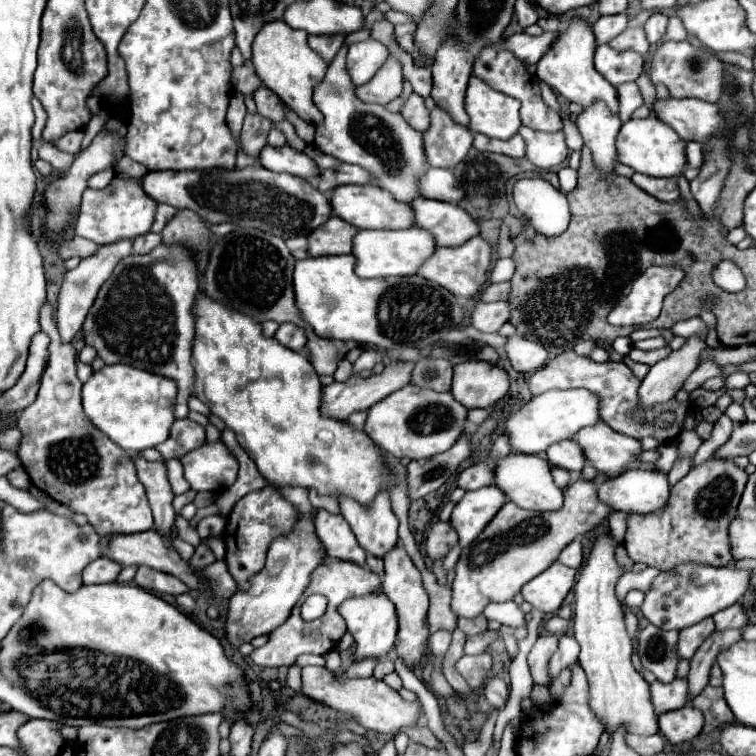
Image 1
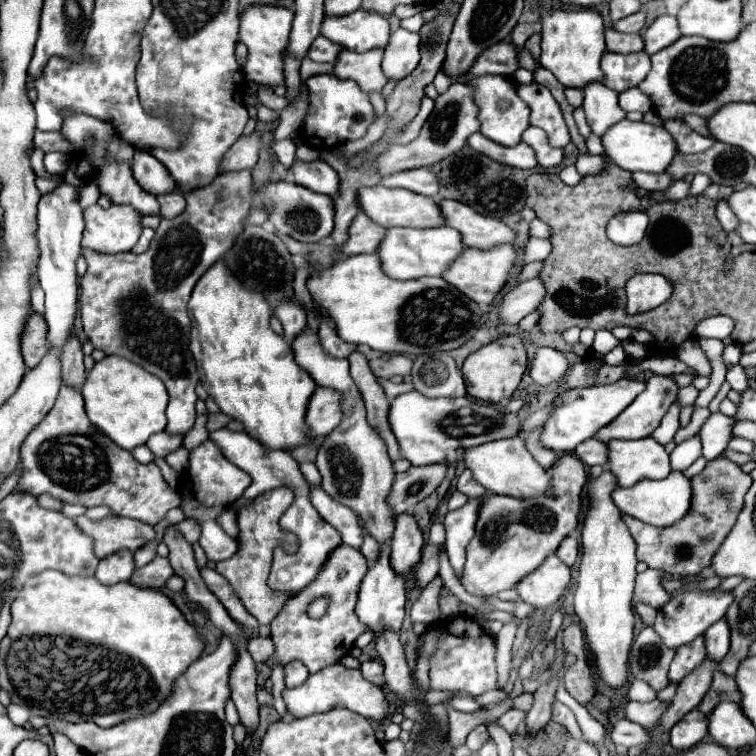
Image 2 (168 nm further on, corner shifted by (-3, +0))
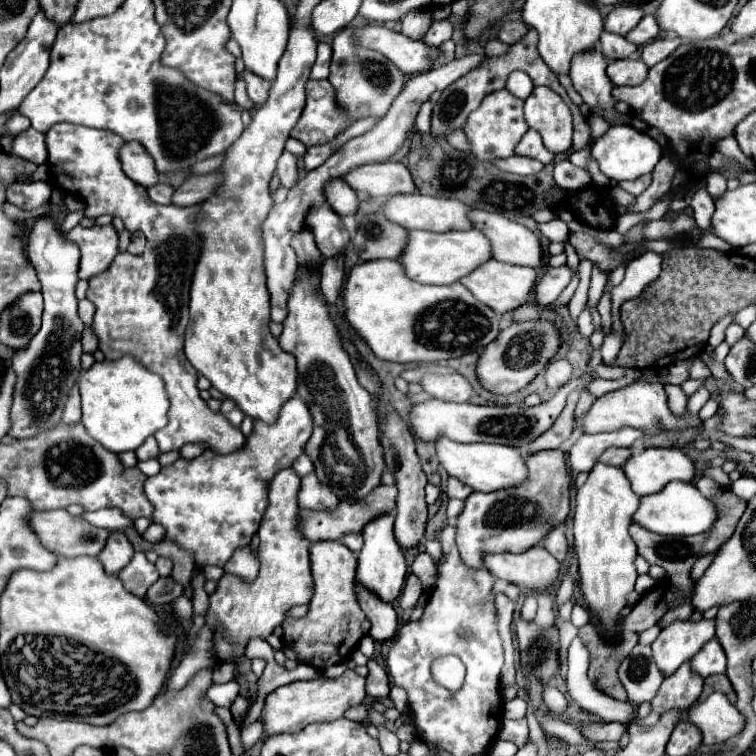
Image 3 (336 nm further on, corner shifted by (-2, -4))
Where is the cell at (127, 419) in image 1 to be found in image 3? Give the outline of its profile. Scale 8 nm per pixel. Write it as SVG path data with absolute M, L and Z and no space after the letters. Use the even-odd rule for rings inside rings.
M126 355L116 361L94 363L80 377L82 423L108 451L124 453L138 449L150 435L168 423L168 393L162 377L144 369L134 357Z

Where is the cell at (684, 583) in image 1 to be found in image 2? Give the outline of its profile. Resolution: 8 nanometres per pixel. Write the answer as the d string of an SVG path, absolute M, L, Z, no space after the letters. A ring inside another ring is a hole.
M711 591L681 593L657 611L657 619L655 619L653 629L669 649L677 651L681 645L691 643L695 637L703 635L713 623L723 619L725 609L729 607L729 601L733 601L733 597L729 597L729 593L711 593Z

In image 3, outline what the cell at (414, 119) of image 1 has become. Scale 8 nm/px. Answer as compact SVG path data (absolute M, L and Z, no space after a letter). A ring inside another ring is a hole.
M426 101L426 103L420 107L420 113L416 115L416 131L422 133L422 135L430 131L430 113L432 113L432 103Z

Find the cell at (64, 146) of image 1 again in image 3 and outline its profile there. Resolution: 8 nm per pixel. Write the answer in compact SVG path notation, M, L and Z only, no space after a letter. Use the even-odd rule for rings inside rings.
M28 129L20 135L16 135L14 143L12 143L12 153L16 157L22 157L26 161L32 161L36 165L42 165L48 161L48 149L46 149L46 135L36 131L36 129Z

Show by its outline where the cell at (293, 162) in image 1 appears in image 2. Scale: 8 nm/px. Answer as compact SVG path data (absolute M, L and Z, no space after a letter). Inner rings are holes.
M295 161L291 171L295 173L295 183L329 197L339 195L339 175L325 161L311 163Z

